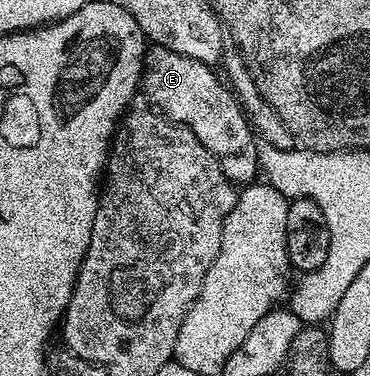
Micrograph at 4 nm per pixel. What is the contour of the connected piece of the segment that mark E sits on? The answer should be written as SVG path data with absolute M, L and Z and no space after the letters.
M152 44L144 52L142 90L152 97L151 105L165 118L190 128L190 132L194 132L194 136L202 140L204 147L216 155L222 172L232 183L251 184L257 181L260 169L258 138L248 115L244 113L240 99L216 72L213 67L190 56L182 56L165 46Z

